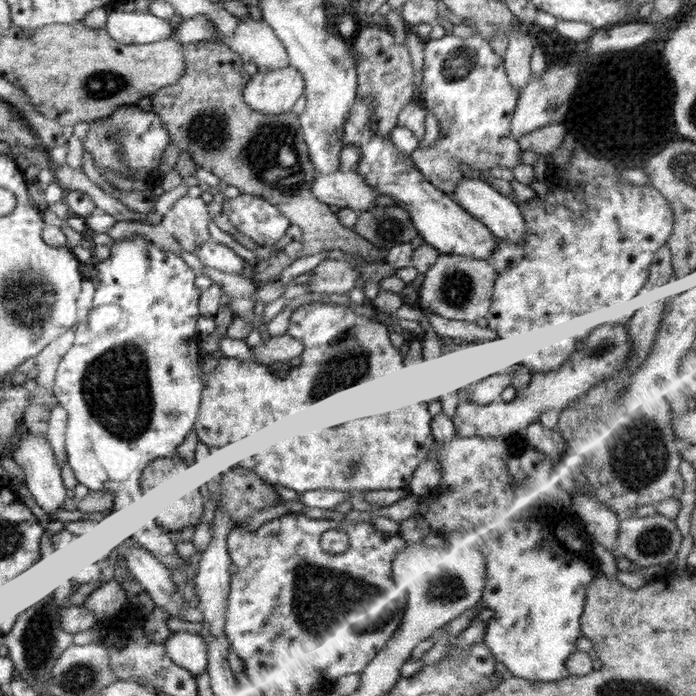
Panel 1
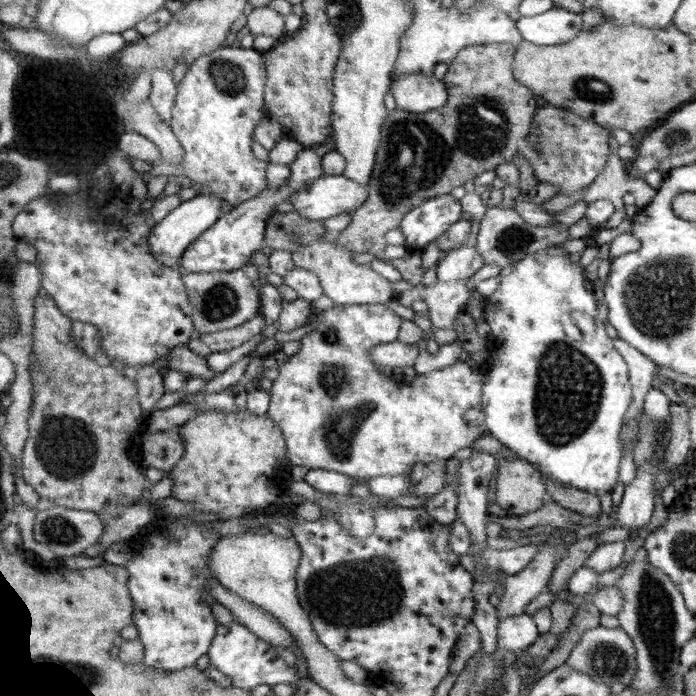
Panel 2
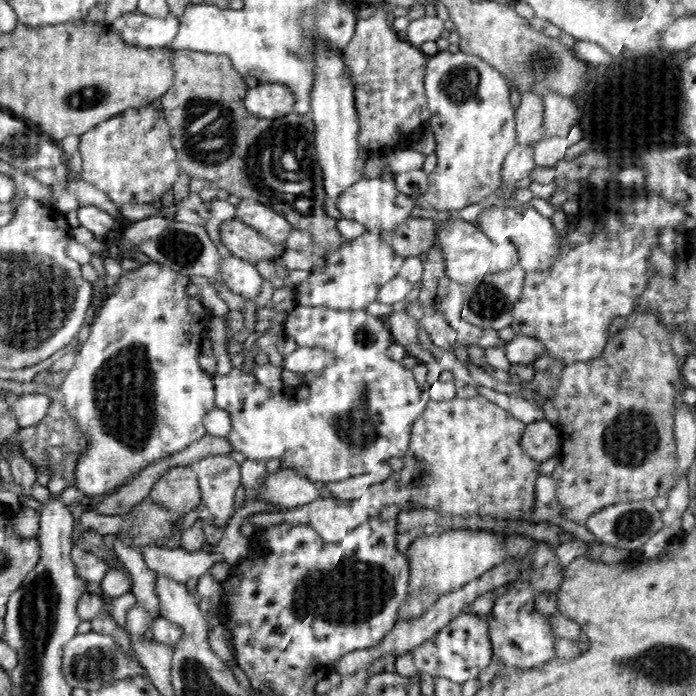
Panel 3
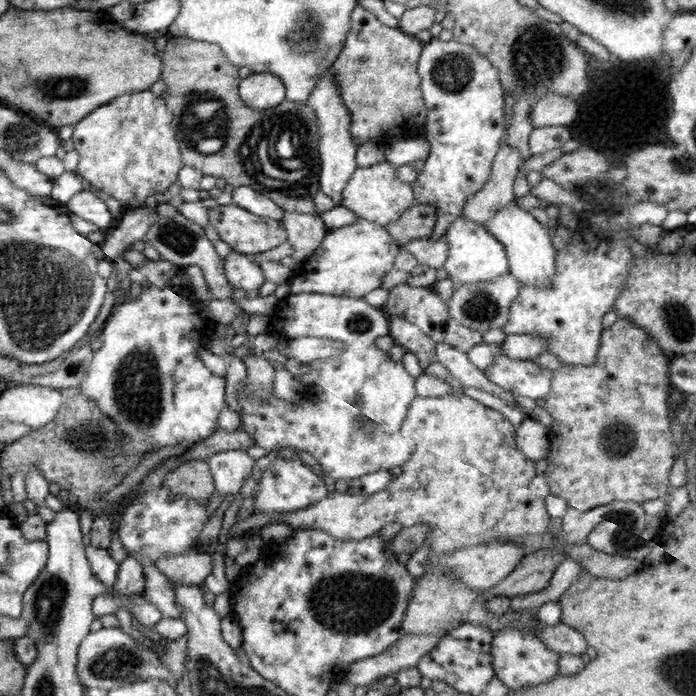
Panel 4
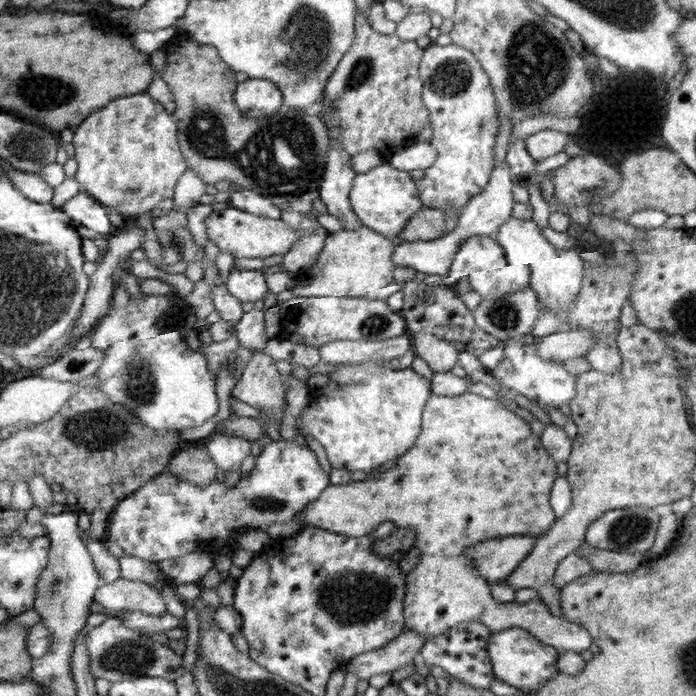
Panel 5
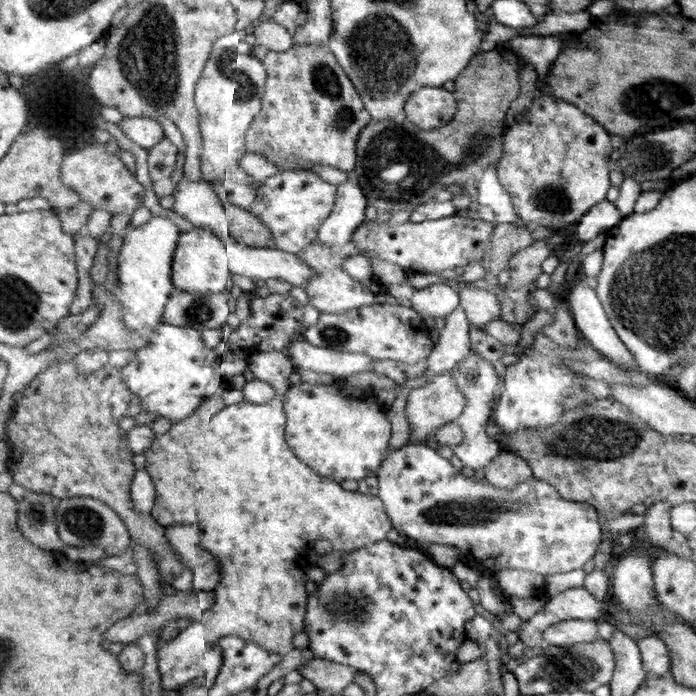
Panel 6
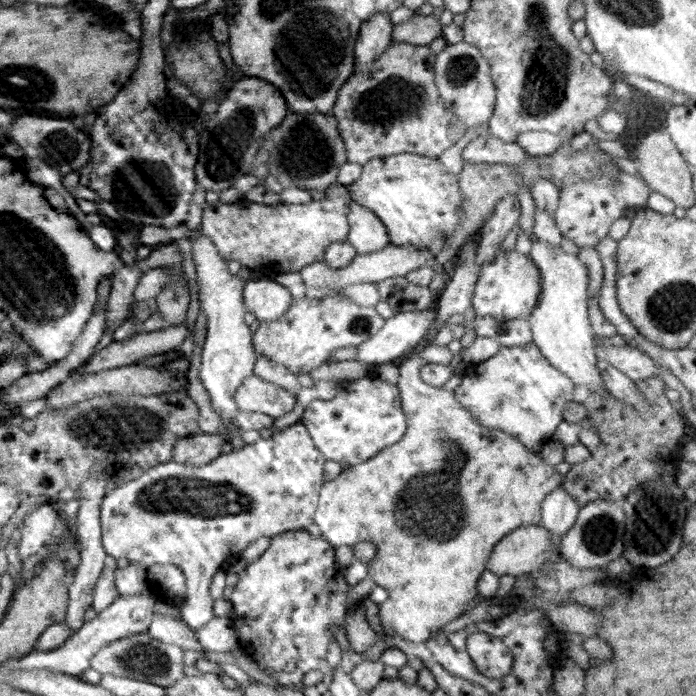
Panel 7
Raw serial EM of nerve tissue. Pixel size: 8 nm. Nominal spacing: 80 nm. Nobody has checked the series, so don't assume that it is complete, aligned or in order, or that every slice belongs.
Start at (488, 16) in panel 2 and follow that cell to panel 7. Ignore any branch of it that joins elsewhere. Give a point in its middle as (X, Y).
(295, 23)

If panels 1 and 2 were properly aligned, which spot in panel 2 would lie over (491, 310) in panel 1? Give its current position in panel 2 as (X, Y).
(194, 318)

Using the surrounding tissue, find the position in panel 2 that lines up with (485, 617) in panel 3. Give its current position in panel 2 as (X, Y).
(213, 623)

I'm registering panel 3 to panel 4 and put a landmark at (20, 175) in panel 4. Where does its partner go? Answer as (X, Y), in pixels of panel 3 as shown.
(26, 186)

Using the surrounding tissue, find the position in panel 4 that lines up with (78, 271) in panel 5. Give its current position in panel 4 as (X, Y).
(97, 275)

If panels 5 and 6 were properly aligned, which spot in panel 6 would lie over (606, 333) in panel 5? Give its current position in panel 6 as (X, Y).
(99, 324)

